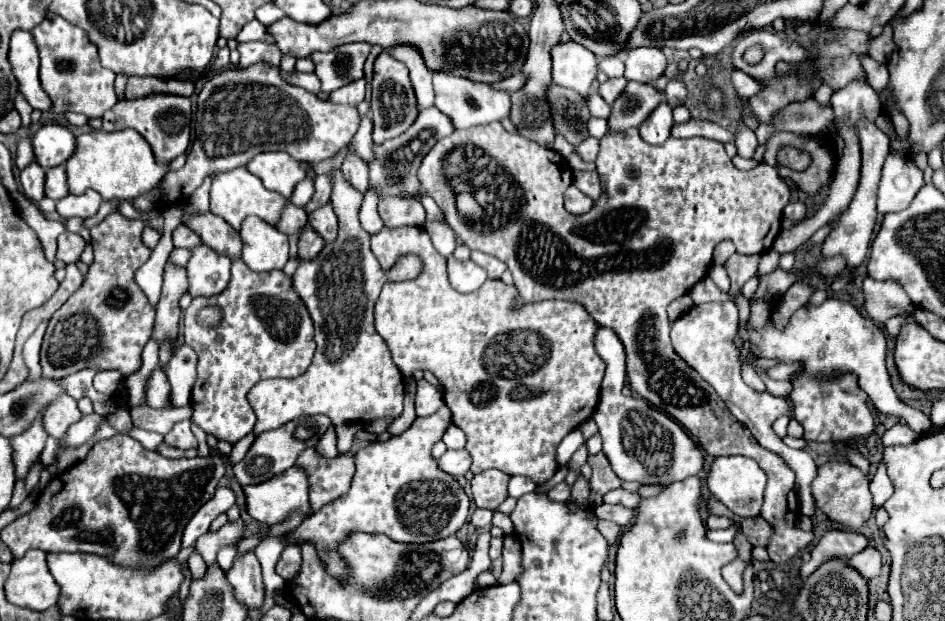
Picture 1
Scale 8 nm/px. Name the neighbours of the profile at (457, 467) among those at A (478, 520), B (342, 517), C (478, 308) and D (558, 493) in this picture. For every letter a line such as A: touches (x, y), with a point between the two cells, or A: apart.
A: apart
B: touches (444, 471)
C: touches (470, 456)
D: apart

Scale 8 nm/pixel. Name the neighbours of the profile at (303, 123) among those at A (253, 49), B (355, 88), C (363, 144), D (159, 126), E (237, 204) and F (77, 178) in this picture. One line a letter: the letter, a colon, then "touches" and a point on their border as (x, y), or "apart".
A: touches (256, 63)
B: touches (341, 103)
C: touches (355, 133)
D: touches (191, 133)
E: touches (229, 170)
F: touches (159, 182)

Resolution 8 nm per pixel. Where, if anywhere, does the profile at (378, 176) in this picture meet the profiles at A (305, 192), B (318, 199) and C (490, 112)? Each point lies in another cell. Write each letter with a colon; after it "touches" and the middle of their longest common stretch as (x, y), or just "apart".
A: apart
B: apart
C: touches (445, 115)

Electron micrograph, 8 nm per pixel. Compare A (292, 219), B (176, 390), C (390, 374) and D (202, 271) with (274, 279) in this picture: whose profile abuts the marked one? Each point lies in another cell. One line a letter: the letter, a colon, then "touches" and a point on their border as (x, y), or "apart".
A: apart
B: touches (194, 381)
C: touches (286, 377)
D: touches (224, 289)

